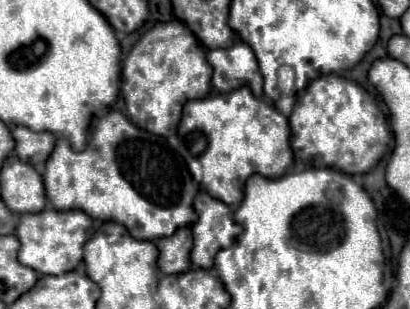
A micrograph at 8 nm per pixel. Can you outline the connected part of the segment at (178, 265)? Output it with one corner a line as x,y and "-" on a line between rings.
183,227
177,229
171,237
161,237
157,239
157,249
159,249
159,269
167,275
171,273
185,273
191,267
189,253
191,253
191,229

